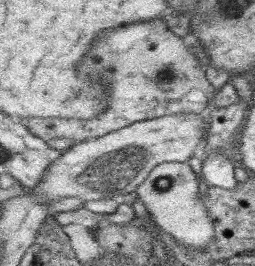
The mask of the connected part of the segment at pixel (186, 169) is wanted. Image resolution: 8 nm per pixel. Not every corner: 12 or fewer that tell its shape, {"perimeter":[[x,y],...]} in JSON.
{"perimeter":[[187,162],[157,165],[135,193],[182,246],[216,233]]}

